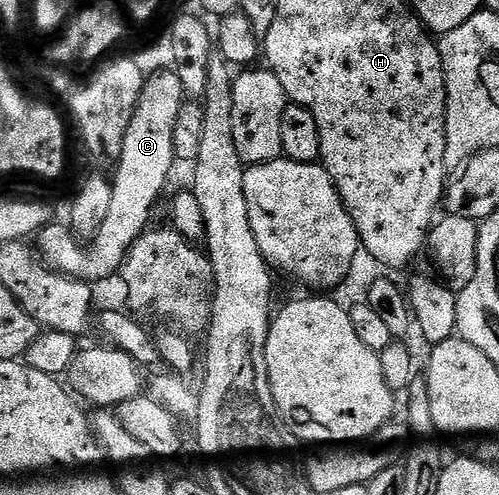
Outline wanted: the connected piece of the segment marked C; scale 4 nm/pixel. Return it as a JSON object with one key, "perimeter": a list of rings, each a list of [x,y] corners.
{"perimeter":[[[155,71],[144,80],[129,131],[125,131],[125,143],[117,162],[119,170],[111,181],[113,200],[109,202],[109,215],[105,215],[105,223],[101,223],[97,235],[90,238],[91,246],[86,249],[83,246],[86,244],[70,228],[62,229],[58,223],[48,225],[38,234],[38,252],[52,269],[88,283],[107,281],[122,270],[131,244],[152,224],[151,212],[171,177],[171,168],[176,168],[173,127],[184,104],[181,79],[174,71]]]}

